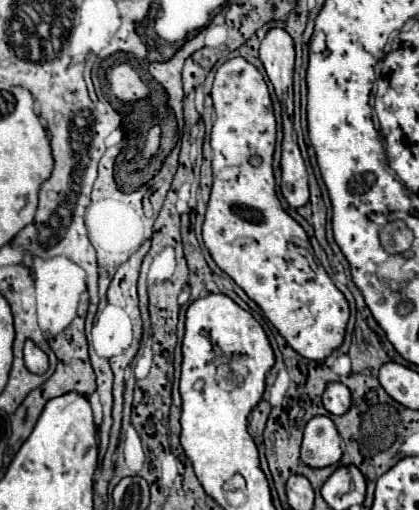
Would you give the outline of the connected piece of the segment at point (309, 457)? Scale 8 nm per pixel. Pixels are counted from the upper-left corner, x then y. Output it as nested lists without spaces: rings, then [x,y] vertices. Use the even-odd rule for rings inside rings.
[[[313,416],[303,432],[301,458],[307,466],[323,468],[341,460],[341,436],[329,416]]]

